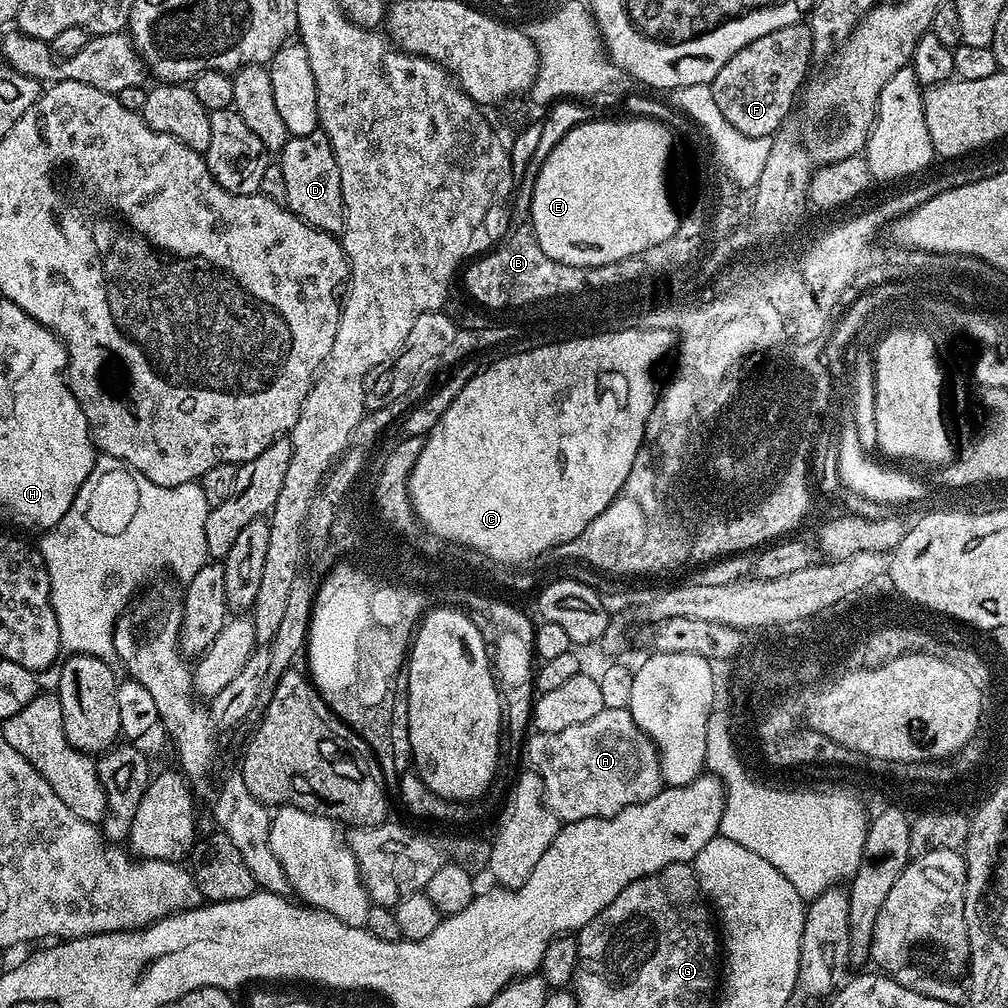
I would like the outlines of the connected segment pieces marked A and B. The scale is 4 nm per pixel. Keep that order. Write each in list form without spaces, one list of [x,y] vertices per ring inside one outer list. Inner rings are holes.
[[[604,708],[594,714],[590,722],[578,722],[578,726],[570,726],[561,732],[533,731],[526,740],[527,758],[544,783],[545,804],[561,822],[613,816],[626,806],[654,798],[665,787],[660,773],[660,754],[627,708]]]
[[[527,227],[516,228],[507,233],[495,248],[473,259],[463,269],[464,288],[484,308],[497,310],[501,304],[517,304],[532,300],[532,297],[549,296],[553,292],[572,292],[581,285],[591,284],[627,284],[636,282],[636,274],[641,271],[637,258],[619,260],[613,264],[603,264],[597,268],[579,268],[562,262],[554,262],[538,246],[536,237]]]

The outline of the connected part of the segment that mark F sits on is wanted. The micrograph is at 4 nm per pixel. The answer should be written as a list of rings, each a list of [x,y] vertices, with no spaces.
[[[801,22],[782,26],[782,30],[774,30],[770,34],[762,34],[762,38],[754,38],[712,80],[714,102],[718,102],[718,110],[735,126],[750,138],[775,136],[785,127],[788,115],[793,115],[798,93],[809,79],[808,63],[813,63],[812,32],[807,23]]]

